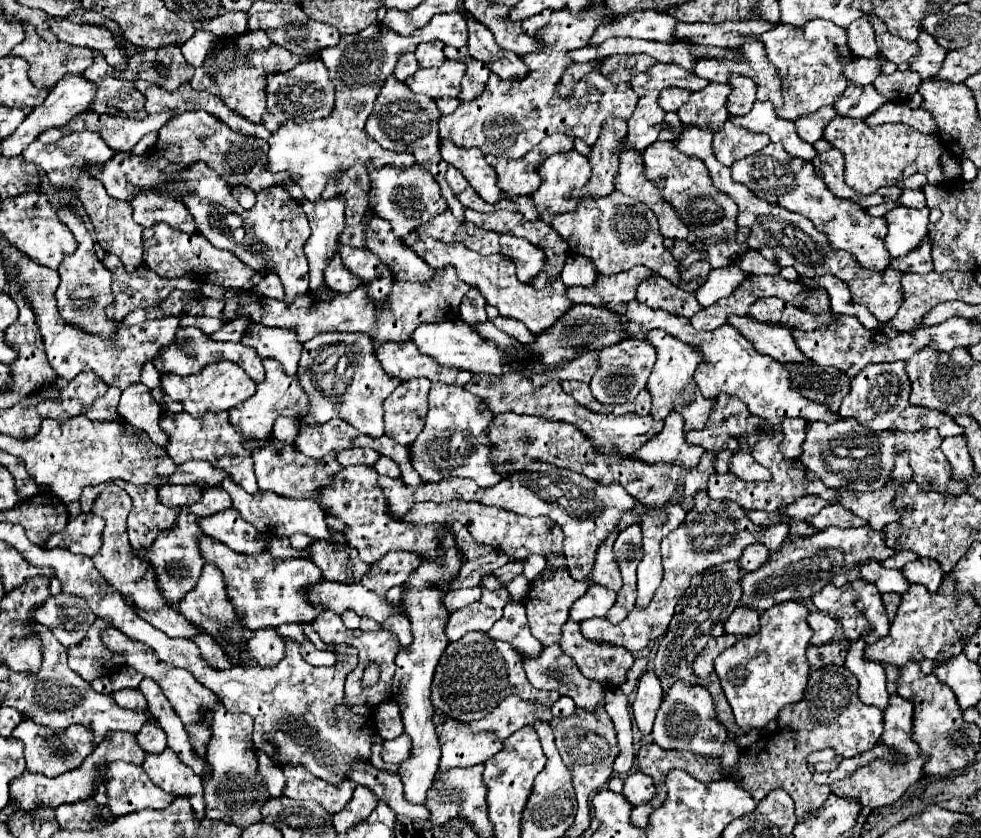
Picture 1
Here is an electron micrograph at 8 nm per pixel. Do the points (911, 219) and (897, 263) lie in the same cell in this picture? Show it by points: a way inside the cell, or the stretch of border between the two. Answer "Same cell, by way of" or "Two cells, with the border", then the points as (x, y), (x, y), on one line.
Two cells, with the border (893, 258), (903, 257), (904, 255), (907, 255), (909, 252), (912, 252), (914, 249), (919, 248), (919, 244), (927, 236), (929, 236)

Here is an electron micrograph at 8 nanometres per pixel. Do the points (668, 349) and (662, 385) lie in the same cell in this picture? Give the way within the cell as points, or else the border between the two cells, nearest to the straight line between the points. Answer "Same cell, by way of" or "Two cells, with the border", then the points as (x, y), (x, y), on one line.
Same cell, by way of (663, 369)

